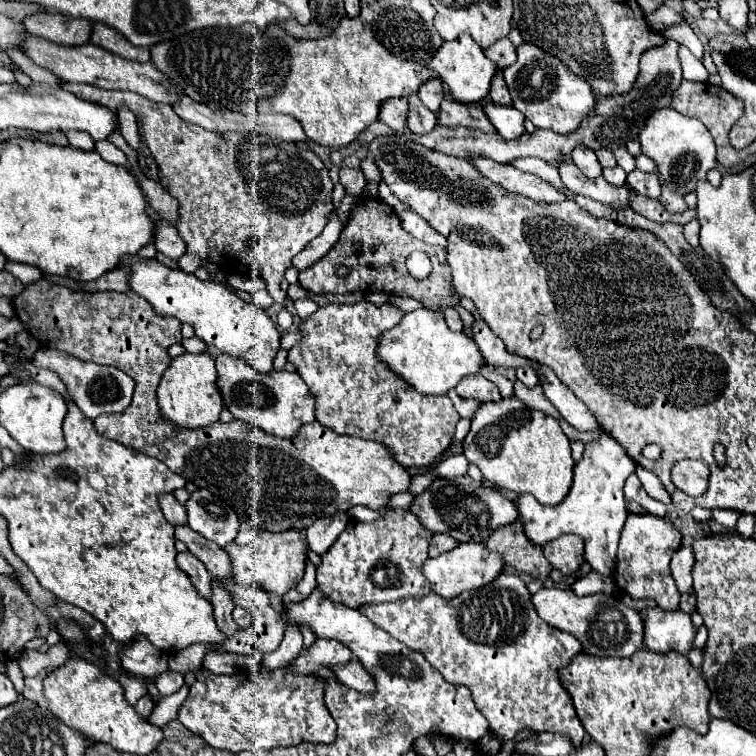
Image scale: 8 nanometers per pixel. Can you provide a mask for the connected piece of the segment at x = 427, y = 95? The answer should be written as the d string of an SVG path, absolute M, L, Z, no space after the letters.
M431 78L431 80L427 80L427 82L419 88L417 96L421 98L421 102L423 102L431 112L437 114L439 108L441 108L441 102L443 102L443 98L445 98L441 80L439 80L439 78Z

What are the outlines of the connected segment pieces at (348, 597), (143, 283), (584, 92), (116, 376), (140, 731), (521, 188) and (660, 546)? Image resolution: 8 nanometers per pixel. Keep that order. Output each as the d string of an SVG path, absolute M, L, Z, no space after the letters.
M389 510L385 518L371 524L349 522L335 544L323 554L323 562L317 568L317 588L327 598L349 608L425 596L431 588L425 576L421 576L421 564L427 560L431 536L433 534L421 528L421 522L409 510Z
M125 254L119 266L129 268L129 288L145 298L157 316L171 316L181 324L189 324L197 338L229 356L247 360L249 366L261 374L273 370L273 358L279 350L281 334L263 308L249 304L221 284L203 282L195 274L167 268L155 258L147 260L137 254Z
M523 42L517 46L517 62L503 70L503 78L509 86L513 106L531 120L535 128L553 130L557 134L575 132L597 106L597 94L591 84L583 76L573 74L559 58L547 54L535 44Z
M39 348L31 362L37 368L47 368L47 370L53 370L55 374L59 374L59 378L67 386L67 392L73 396L73 402L83 410L83 414L89 420L95 420L97 416L101 416L105 412L123 412L131 404L135 380L115 366L101 366L95 362L83 362L83 360L69 356L61 350L55 350L55 348Z
M71 656L61 668L49 672L43 680L43 694L49 702L49 710L65 726L89 740L105 742L115 750L129 754L151 754L163 740L163 732L139 718L135 708L127 704L121 684L85 658Z
M475 156L475 158L469 158L467 162L471 162L485 178L503 186L507 192L521 194L535 202L563 202L565 200L565 196L559 190L555 190L551 184L539 180L533 174L521 172L513 168L511 164L499 164L495 160L487 160L485 156Z
M629 514L621 532L621 544L617 554L615 584L631 598L653 598L663 610L679 608L679 592L669 572L669 560L681 546L681 534L663 518L651 514Z

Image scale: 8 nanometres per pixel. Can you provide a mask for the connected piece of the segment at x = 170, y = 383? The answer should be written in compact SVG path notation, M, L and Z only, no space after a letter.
M185 352L183 356L177 356L157 388L157 404L159 404L161 418L185 430L205 428L205 426L215 424L223 410L221 396L217 396L215 380L217 380L215 360L209 354Z

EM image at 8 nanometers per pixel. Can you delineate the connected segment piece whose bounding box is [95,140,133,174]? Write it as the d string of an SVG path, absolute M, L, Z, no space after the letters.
M102 140L95 142L95 149L107 162L126 166L126 168L133 174L133 170L125 154L109 141Z

